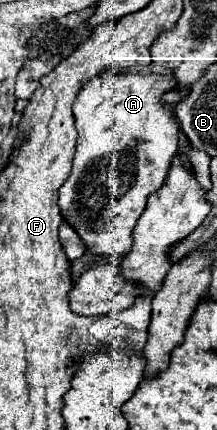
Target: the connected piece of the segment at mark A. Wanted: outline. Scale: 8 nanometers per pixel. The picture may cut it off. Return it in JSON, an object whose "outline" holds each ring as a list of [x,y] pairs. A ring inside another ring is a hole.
{"outline":[[[116,65],[104,69],[76,95],[72,105],[76,117],[78,145],[74,153],[72,173],[66,183],[60,187],[60,211],[62,217],[76,229],[76,233],[86,241],[86,247],[94,255],[118,255],[124,257],[132,247],[132,231],[136,227],[138,217],[146,209],[146,199],[150,193],[158,191],[164,185],[168,167],[172,157],[178,151],[178,119],[174,111],[164,103],[164,93],[172,91],[176,85],[176,77],[172,69],[150,65],[132,65],[126,69],[118,69]]]}

